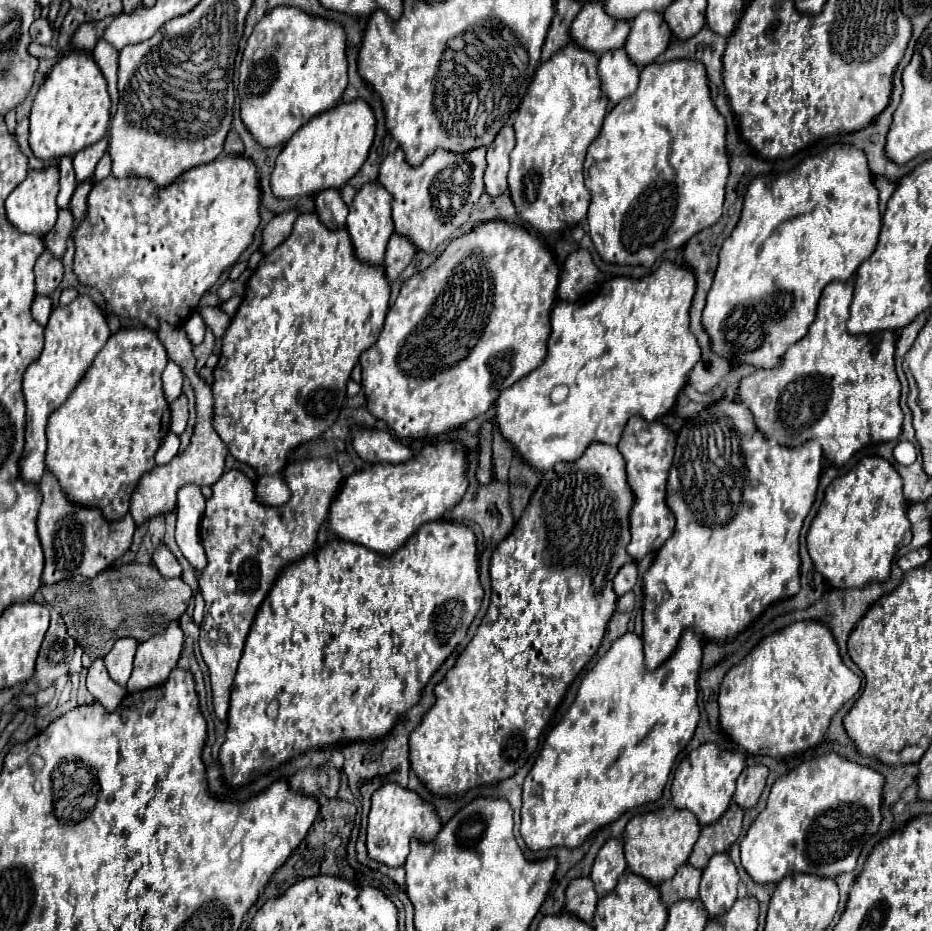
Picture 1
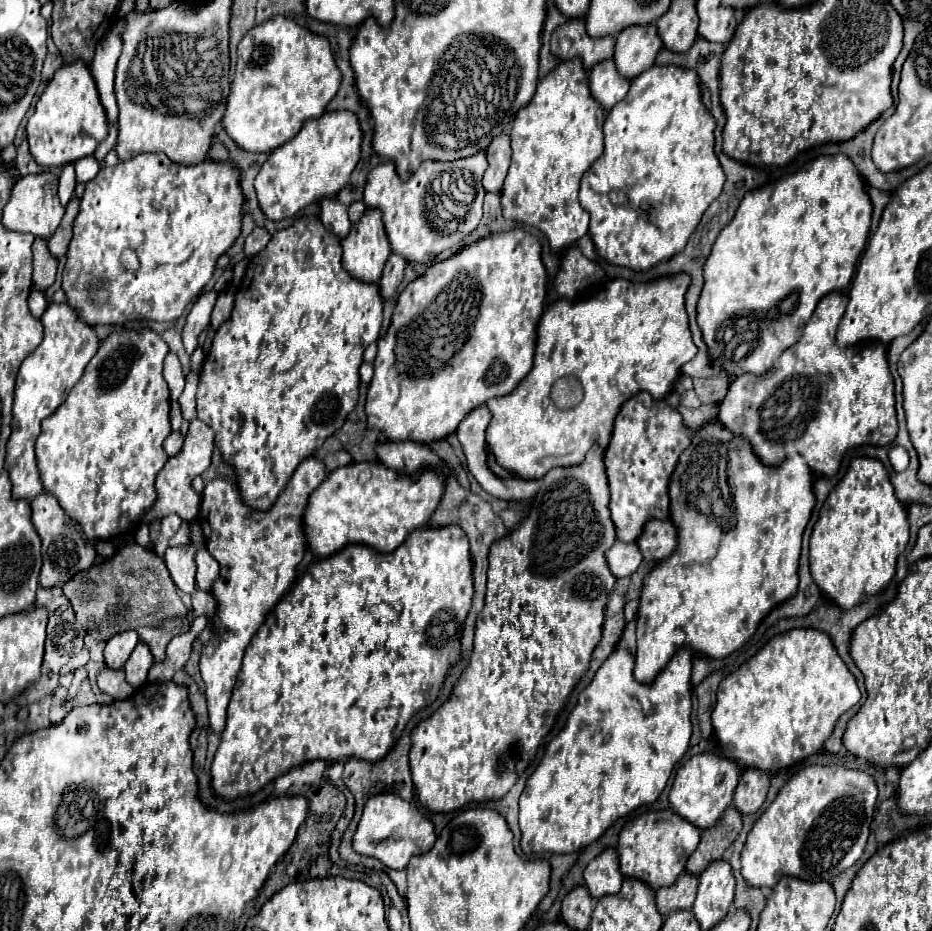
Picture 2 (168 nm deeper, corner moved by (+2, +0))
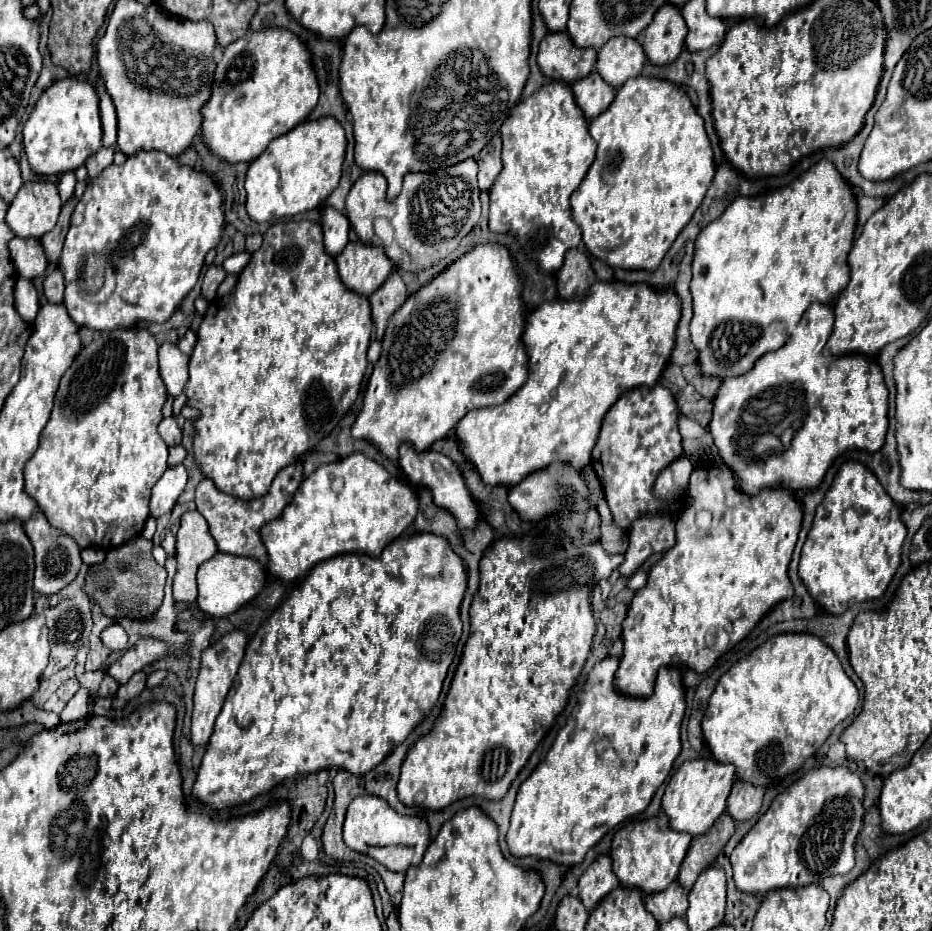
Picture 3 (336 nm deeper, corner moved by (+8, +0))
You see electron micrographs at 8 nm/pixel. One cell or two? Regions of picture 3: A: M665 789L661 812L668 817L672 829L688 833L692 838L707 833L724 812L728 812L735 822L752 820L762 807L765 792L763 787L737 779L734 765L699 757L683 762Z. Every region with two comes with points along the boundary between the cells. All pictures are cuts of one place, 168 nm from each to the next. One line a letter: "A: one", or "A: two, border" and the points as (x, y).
A: two, border (737, 779), (731, 786), (727, 796), (727, 811)

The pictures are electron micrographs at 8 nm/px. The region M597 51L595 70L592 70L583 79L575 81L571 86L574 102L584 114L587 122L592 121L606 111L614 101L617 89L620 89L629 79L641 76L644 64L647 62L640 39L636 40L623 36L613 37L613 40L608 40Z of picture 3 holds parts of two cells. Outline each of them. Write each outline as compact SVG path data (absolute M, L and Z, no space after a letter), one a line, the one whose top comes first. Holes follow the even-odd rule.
M613 37L597 51L595 70L614 89L620 89L629 79L641 76L647 62L640 39Z
M592 70L583 79L575 81L571 86L571 91L574 102L584 114L586 121L590 122L610 107L617 89L606 83L598 71Z

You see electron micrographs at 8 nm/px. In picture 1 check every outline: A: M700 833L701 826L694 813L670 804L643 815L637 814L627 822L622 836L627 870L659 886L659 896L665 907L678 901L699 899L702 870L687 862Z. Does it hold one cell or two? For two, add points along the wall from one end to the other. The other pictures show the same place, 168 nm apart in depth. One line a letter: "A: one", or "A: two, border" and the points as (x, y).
A: two, border (686, 863), (673, 875), (659, 886)

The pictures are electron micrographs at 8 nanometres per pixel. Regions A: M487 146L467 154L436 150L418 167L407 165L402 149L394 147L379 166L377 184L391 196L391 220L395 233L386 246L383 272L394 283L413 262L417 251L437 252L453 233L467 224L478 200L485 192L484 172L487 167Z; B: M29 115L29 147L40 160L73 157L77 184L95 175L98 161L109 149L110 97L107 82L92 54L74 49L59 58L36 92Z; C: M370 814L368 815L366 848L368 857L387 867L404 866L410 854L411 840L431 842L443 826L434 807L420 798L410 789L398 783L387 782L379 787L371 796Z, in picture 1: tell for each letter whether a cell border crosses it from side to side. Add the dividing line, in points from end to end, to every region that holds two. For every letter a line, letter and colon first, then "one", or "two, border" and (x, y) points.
A: two, border (395, 233), (403, 236), (417, 250)
B: two, border (107, 132), (100, 140), (89, 144), (72, 156)
C: one

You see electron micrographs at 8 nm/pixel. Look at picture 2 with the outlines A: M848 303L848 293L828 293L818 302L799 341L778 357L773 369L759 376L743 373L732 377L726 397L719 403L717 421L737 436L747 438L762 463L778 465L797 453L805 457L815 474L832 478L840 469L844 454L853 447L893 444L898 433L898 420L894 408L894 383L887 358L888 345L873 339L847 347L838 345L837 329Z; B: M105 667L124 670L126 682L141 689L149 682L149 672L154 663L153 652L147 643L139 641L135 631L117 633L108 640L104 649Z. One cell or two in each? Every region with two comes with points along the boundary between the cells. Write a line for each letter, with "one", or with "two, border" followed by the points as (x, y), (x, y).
A: one
B: two, border (139, 642), (129, 654), (123, 664), (123, 668)

